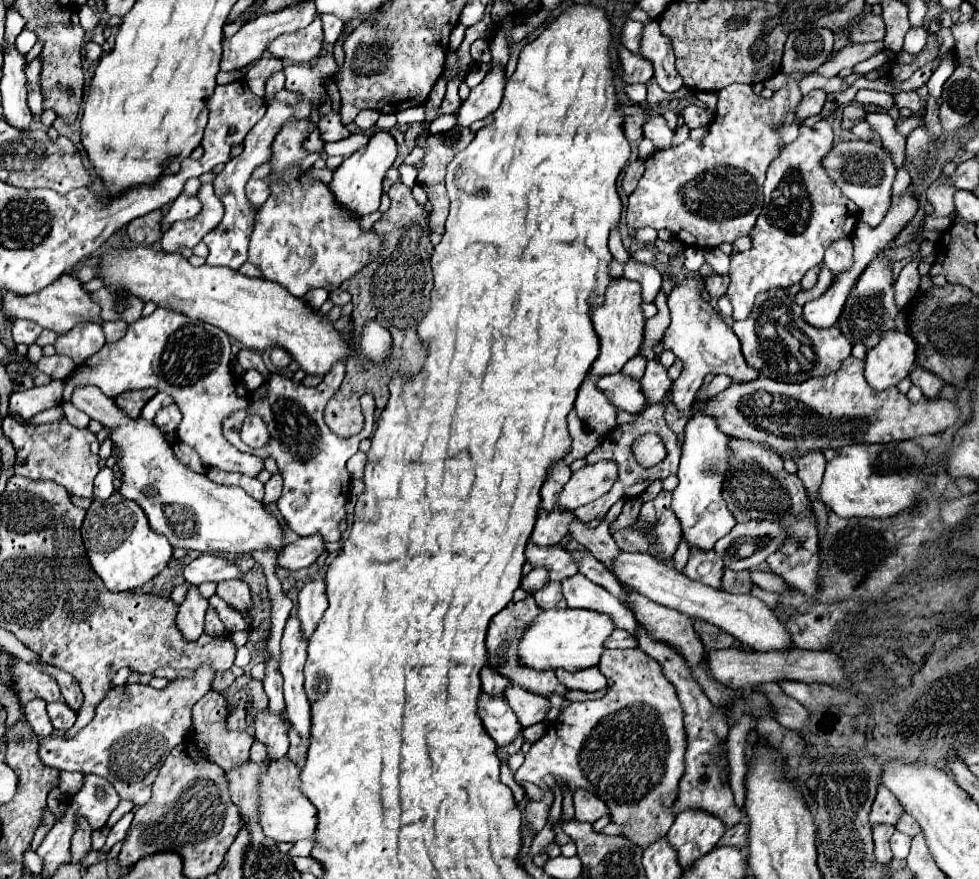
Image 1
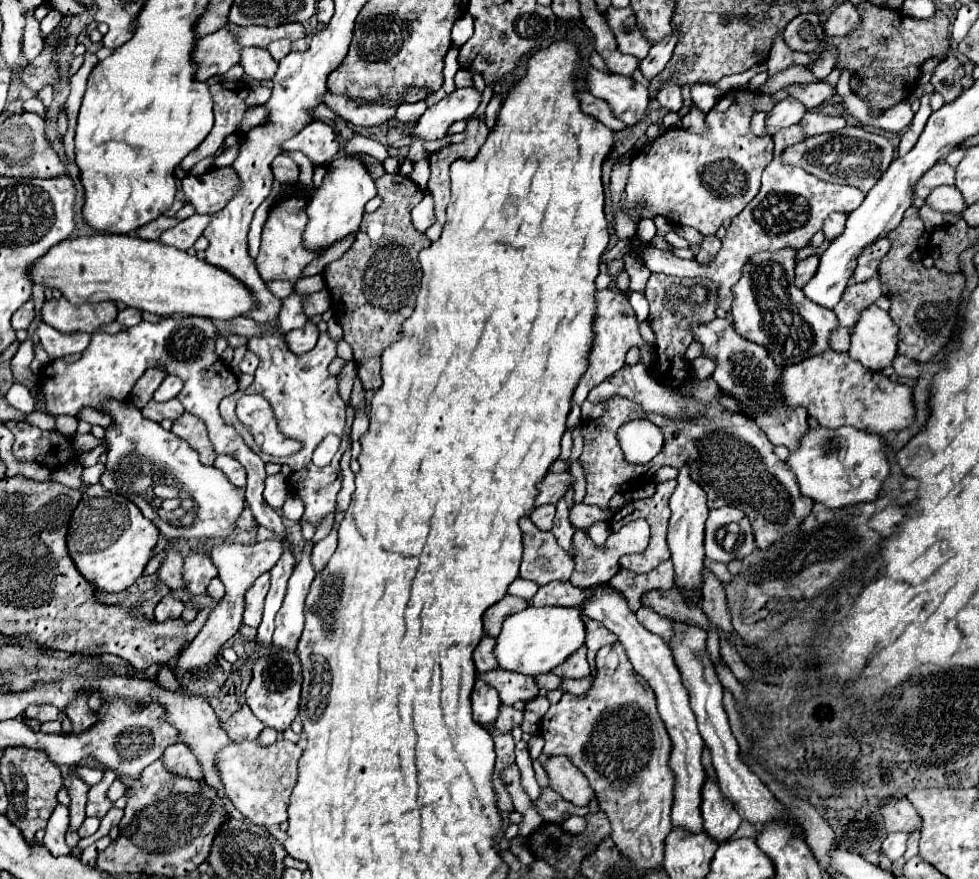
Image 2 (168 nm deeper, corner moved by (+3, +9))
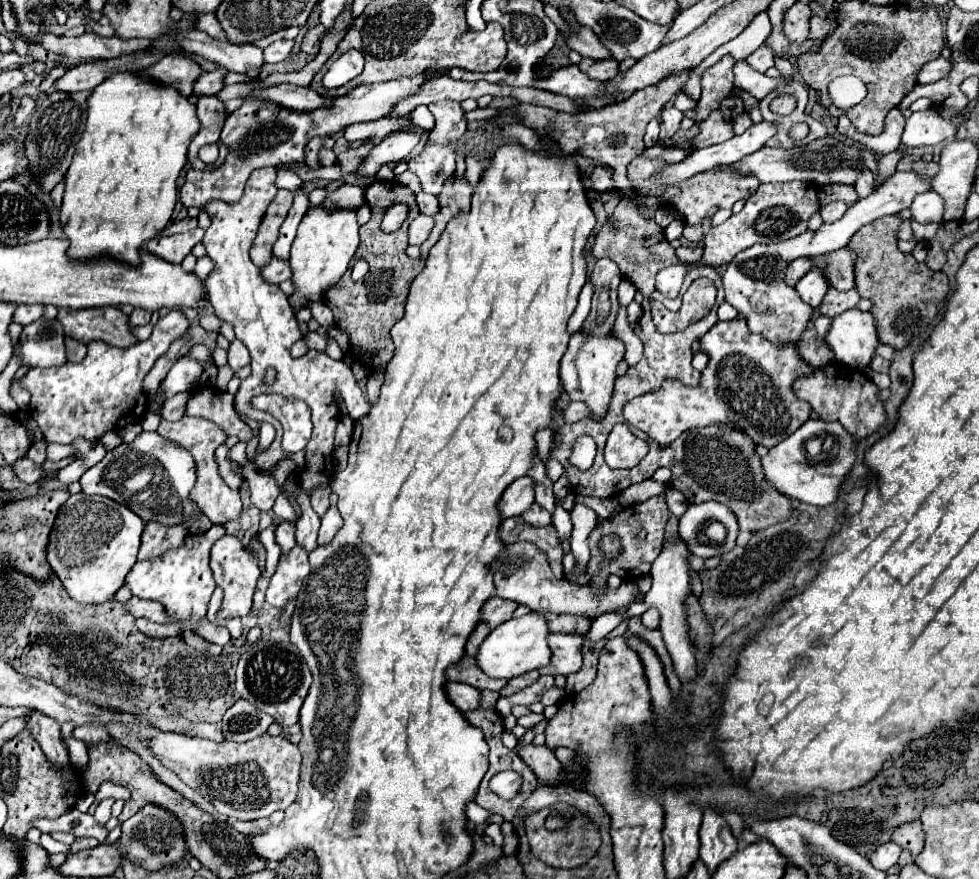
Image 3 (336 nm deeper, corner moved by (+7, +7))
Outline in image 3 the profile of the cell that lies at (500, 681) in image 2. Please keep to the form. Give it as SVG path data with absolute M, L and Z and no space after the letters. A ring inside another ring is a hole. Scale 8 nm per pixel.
M468 655L462 657L462 661L454 667L450 667L446 671L446 677L448 681L460 681L460 683L466 683L466 685L472 685L480 691L484 689L492 689L492 691L502 691L506 687L506 679L492 679L492 677L486 677L484 671L480 671L480 667L476 665L474 659L470 659Z

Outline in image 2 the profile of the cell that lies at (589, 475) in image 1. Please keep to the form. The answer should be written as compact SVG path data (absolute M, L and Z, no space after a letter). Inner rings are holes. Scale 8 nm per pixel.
M546 473L544 479L538 483L538 495L534 499L534 507L556 503L572 483L574 477L570 473Z

